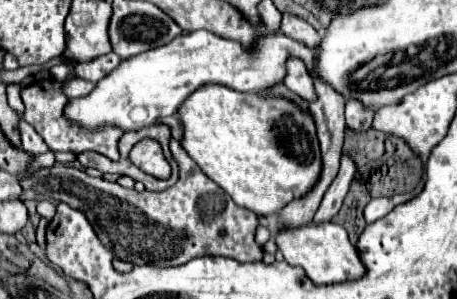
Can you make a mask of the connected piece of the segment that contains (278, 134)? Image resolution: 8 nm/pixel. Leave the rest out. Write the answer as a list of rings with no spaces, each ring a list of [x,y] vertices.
[[[211,84],[211,86],[201,86],[199,90],[195,90],[195,94],[189,94],[187,100],[183,102],[183,106],[179,106],[179,120],[183,124],[183,138],[181,138],[181,146],[183,150],[195,160],[195,164],[203,170],[205,176],[209,176],[215,184],[219,184],[237,206],[243,206],[259,216],[273,216],[277,214],[283,206],[287,206],[287,202],[291,202],[291,198],[301,198],[303,194],[307,194],[307,190],[311,190],[315,186],[315,182],[319,180],[319,172],[321,172],[321,156],[319,156],[319,142],[317,142],[317,134],[315,134],[315,122],[311,120],[309,114],[305,114],[293,100],[283,98],[283,96],[269,96],[269,94],[261,94],[257,96],[255,92],[251,94],[243,94],[237,90],[231,90],[223,84]]]

